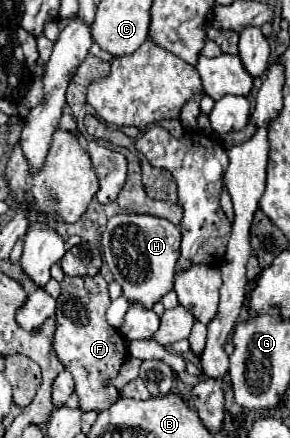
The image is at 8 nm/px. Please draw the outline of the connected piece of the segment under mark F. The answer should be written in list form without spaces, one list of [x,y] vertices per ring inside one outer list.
[[[101,275],[63,277],[61,295],[57,297],[55,309],[57,329],[53,335],[53,351],[57,359],[63,363],[63,367],[73,375],[75,393],[79,397],[79,407],[83,411],[99,413],[111,407],[119,397],[119,391],[113,385],[109,385],[109,381],[119,373],[119,367],[125,361],[127,341],[105,319],[109,303],[111,303],[109,289]]]

